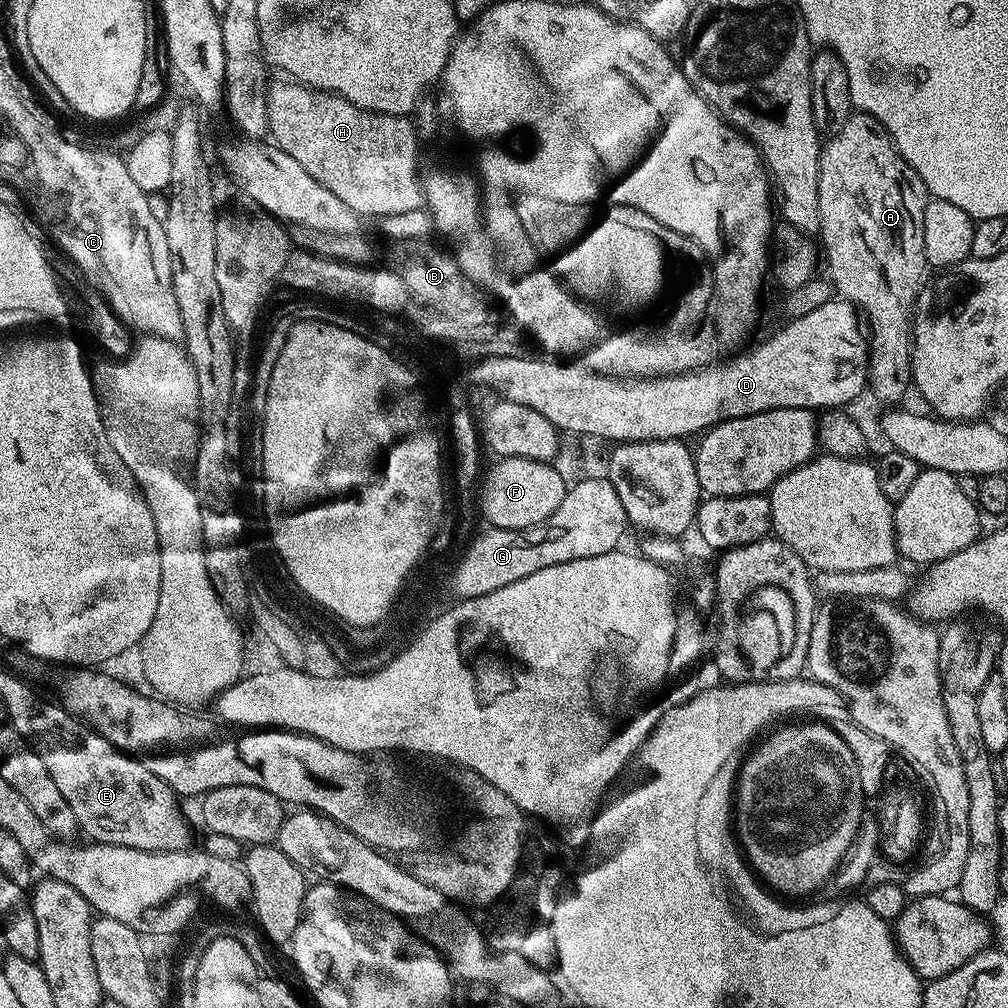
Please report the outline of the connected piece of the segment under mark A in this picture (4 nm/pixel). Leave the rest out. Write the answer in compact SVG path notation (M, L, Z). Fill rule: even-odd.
M857 111L850 119L846 122L846 126L842 128L842 130L834 137L831 137L821 147L820 149L820 186L818 188L818 212L820 214L820 227L818 229L818 240L822 245L822 256L826 261L828 259L828 272L827 275L830 277L831 286L843 299L848 300L850 303L856 305L857 309L862 313L863 319L866 321L867 331L870 333L870 339L868 340L868 382L867 387L870 389L870 392L873 392L874 395L877 396L878 399L881 400L882 403L888 404L884 406L896 406L899 400L904 400L908 396L908 388L913 387L912 383L912 321L914 319L914 309L916 306L916 298L921 295L922 288L920 288L920 283L924 280L924 268L927 269L929 267L928 259L926 258L926 254L924 253L924 219L926 218L926 206L929 202L928 189L925 188L924 183L922 182L922 178L918 178L918 174L914 169L907 164L907 162L902 158L902 154L896 148L896 145L892 143L891 139L883 131L881 131L880 124L876 121L873 116L869 116L868 113Z

